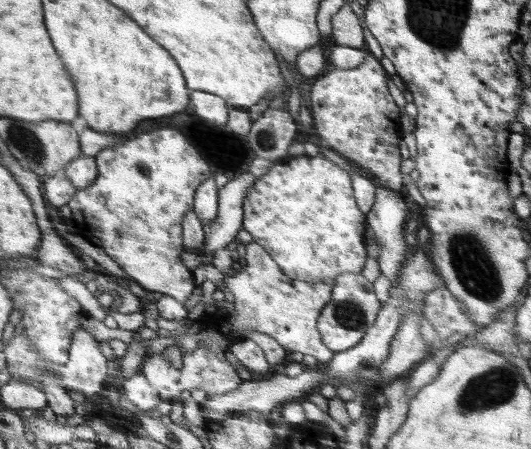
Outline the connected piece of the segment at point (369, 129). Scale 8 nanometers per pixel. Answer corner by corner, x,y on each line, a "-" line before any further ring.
368,53
357,68
324,71
313,84
309,100
312,131
339,155
371,172
378,185
399,193
403,180
399,143
403,132
399,126
399,108
387,90
387,74
379,59

